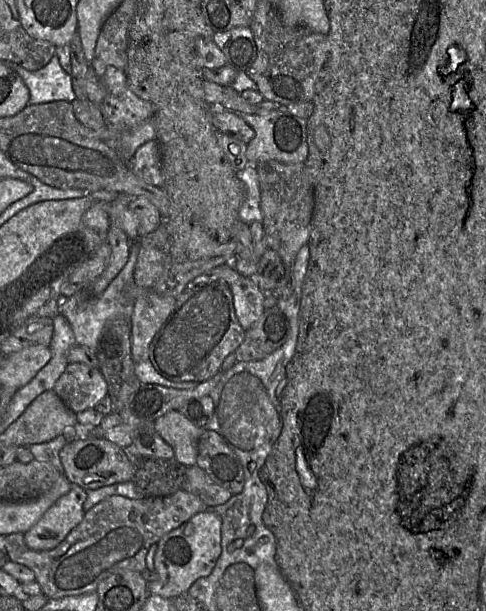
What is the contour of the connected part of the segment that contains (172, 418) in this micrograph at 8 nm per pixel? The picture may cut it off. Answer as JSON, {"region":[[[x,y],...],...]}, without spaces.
{"region":[[[171,410],[154,421],[156,431],[173,448],[174,458],[185,466],[197,463],[198,442],[204,428],[196,426],[179,410]]]}

